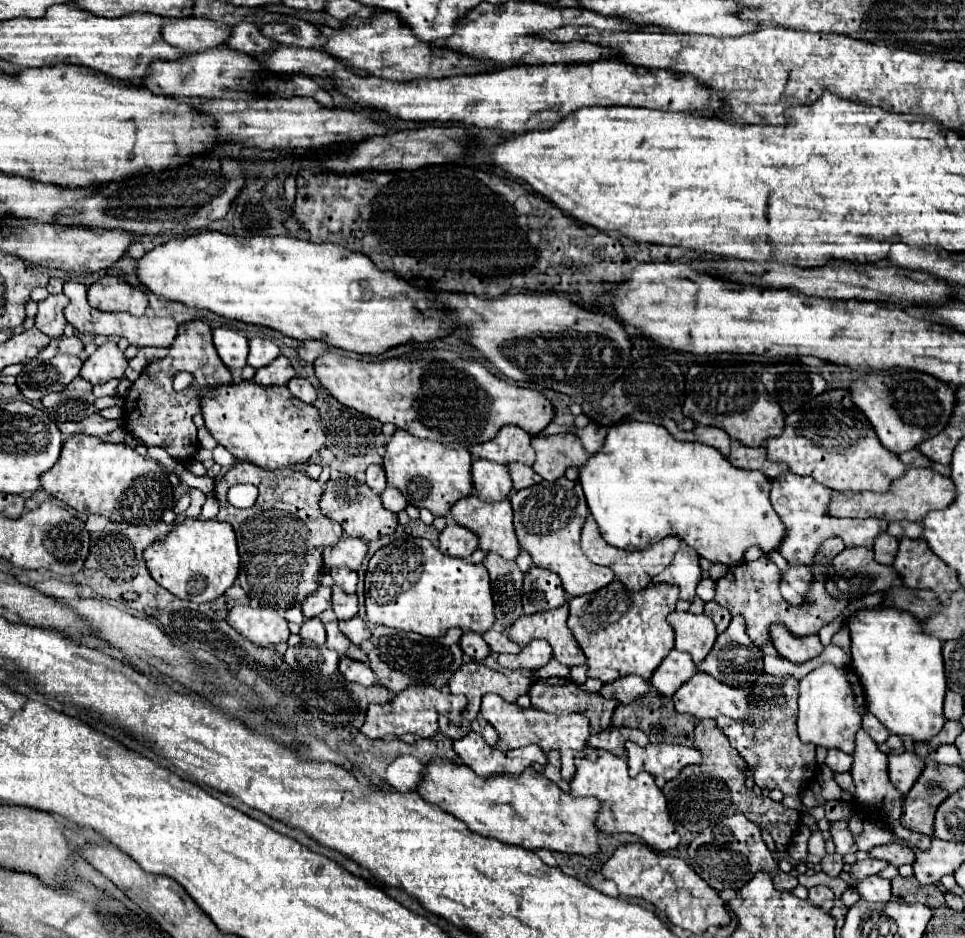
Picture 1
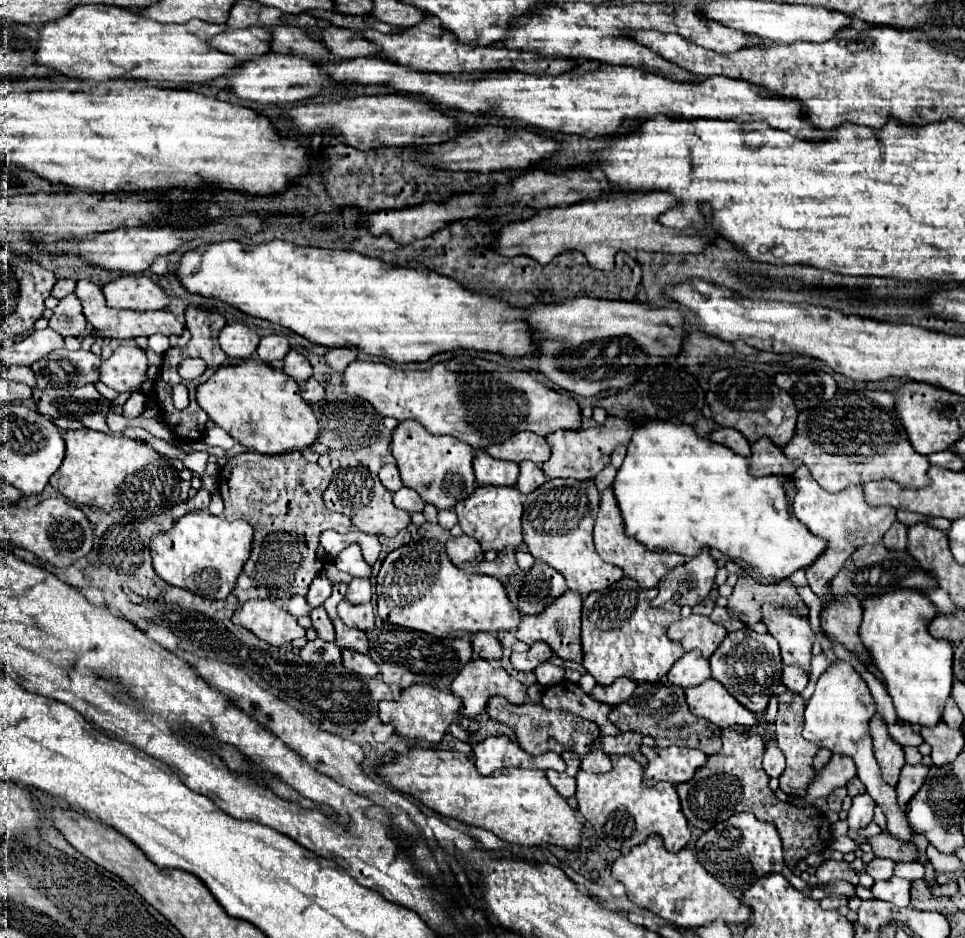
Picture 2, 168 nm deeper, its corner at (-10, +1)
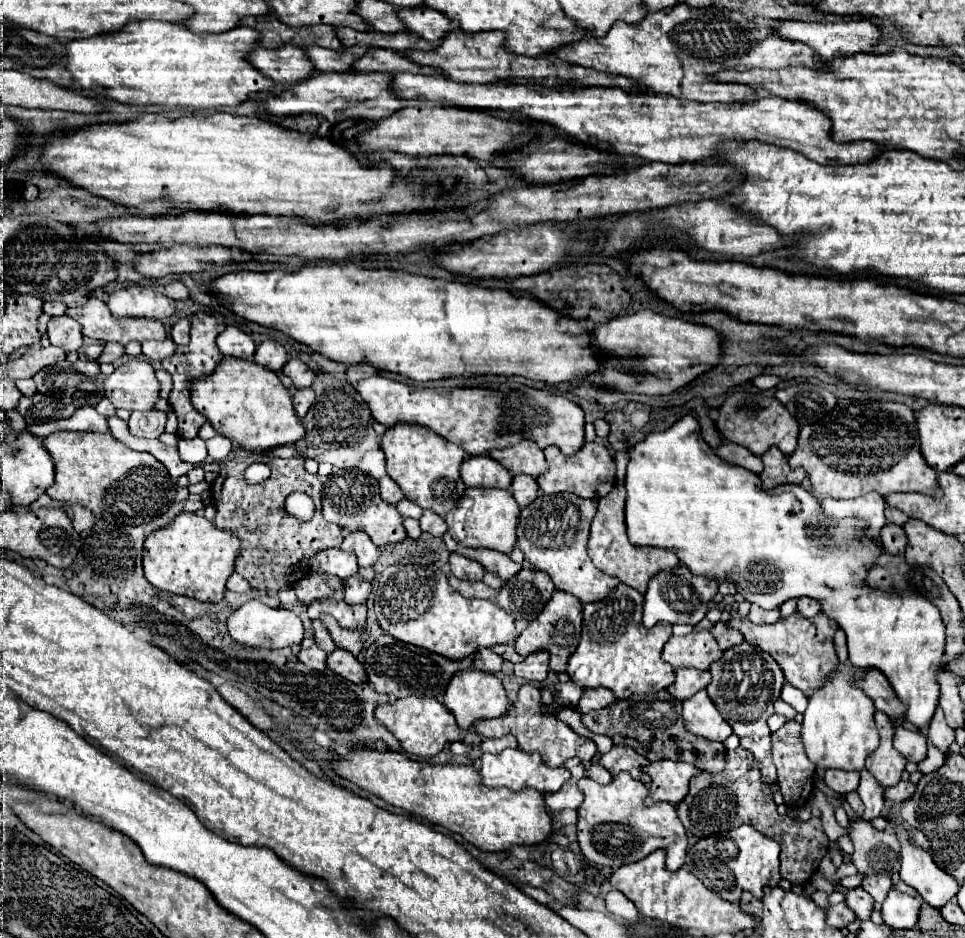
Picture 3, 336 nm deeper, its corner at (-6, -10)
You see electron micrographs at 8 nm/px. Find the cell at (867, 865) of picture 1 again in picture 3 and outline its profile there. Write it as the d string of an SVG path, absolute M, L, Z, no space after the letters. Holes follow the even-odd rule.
M866 876L862 882L862 888L876 900L876 902L884 902L886 894L892 888L892 880L890 876Z

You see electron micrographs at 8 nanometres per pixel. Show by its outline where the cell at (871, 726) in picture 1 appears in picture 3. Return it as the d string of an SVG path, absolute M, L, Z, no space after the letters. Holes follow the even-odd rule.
M908 726L896 728L894 748L910 762L920 762L926 758L926 736L920 730L912 730Z

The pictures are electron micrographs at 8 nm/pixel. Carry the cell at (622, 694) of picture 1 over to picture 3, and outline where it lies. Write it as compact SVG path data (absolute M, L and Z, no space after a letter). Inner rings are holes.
M598 686L598 688L586 688L576 710L586 714L586 712L592 712L592 710L600 710L600 708L606 708L606 704L612 704L614 702L614 696L610 690Z

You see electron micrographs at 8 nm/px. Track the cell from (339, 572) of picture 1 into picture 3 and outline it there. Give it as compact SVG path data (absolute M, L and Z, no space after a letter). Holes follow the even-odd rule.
M326 548L318 554L314 554L308 560L308 566L312 570L322 570L326 574L338 576L340 580L344 580L346 576L356 574L356 570L358 570L356 556L352 552L344 552L340 548Z

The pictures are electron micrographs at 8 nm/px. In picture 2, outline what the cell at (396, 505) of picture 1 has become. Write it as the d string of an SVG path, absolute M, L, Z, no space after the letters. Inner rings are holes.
M402 487L402 489L398 489L398 491L394 493L394 505L396 505L398 509L404 509L404 511L414 513L414 511L422 511L426 503L422 501L422 497L420 497L414 489Z

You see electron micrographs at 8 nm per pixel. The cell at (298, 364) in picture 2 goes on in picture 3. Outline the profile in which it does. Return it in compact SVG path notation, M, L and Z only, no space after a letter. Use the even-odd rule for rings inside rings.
M292 358L292 360L288 360L286 364L284 364L284 368L282 368L282 372L284 372L284 376L288 376L290 380L292 380L292 384L296 386L296 388L308 388L312 382L314 382L314 370L312 368L308 368L302 360L298 360L298 358Z

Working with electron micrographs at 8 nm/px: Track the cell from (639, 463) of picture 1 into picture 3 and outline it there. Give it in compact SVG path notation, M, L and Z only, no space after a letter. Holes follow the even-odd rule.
M684 416L664 432L648 434L646 440L628 450L628 454L626 528L632 544L666 548L696 576L732 582L748 602L758 604L764 610L780 608L786 600L802 596L818 600L820 612L844 630L850 664L856 668L880 670L898 698L908 704L904 722L910 722L916 728L928 726L940 696L936 672L942 666L946 626L938 608L924 596L912 592L890 594L864 584L868 568L874 566L884 552L880 540L866 536L868 526L864 520L828 520L820 510L820 500L796 484L762 490L758 474L730 464L712 452L702 440L698 422L692 416Z

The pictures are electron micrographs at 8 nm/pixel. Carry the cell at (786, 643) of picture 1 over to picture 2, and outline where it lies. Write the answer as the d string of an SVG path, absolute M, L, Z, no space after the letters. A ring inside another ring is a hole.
M766 605L762 611L762 621L768 625L770 635L780 643L780 653L784 665L796 663L804 669L810 669L810 657L818 633L810 629L806 617L790 615L788 609L778 609L776 605Z

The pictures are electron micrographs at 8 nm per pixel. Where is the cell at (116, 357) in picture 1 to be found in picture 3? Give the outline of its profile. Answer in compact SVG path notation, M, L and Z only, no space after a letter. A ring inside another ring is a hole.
M130 360L126 364L122 364L120 368L114 370L114 374L110 374L104 382L104 390L106 390L106 398L114 404L114 408L124 408L124 410L152 410L154 404L158 402L158 394L160 394L160 382L154 376L154 368L150 362L146 360Z

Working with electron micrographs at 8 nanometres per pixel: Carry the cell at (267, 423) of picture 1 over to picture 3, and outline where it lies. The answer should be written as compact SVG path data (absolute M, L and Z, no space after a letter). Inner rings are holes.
M222 358L210 376L192 380L190 394L194 408L208 418L214 430L242 444L244 450L260 454L304 436L304 428L292 408L292 398L280 378L252 360Z

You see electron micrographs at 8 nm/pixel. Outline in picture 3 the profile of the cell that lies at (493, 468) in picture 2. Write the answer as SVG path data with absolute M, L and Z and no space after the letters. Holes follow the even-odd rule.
M488 454L468 456L460 466L460 476L466 486L486 486L486 488L504 488L512 484L512 474L500 462Z

